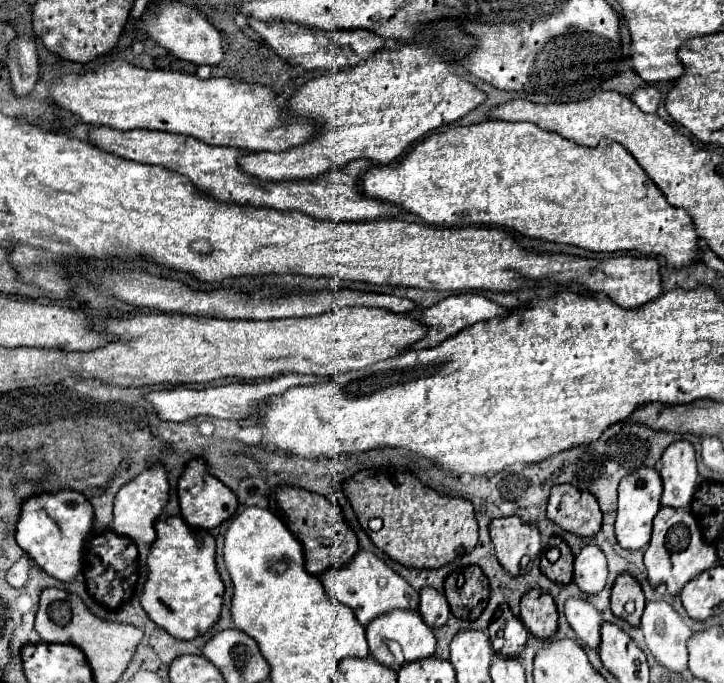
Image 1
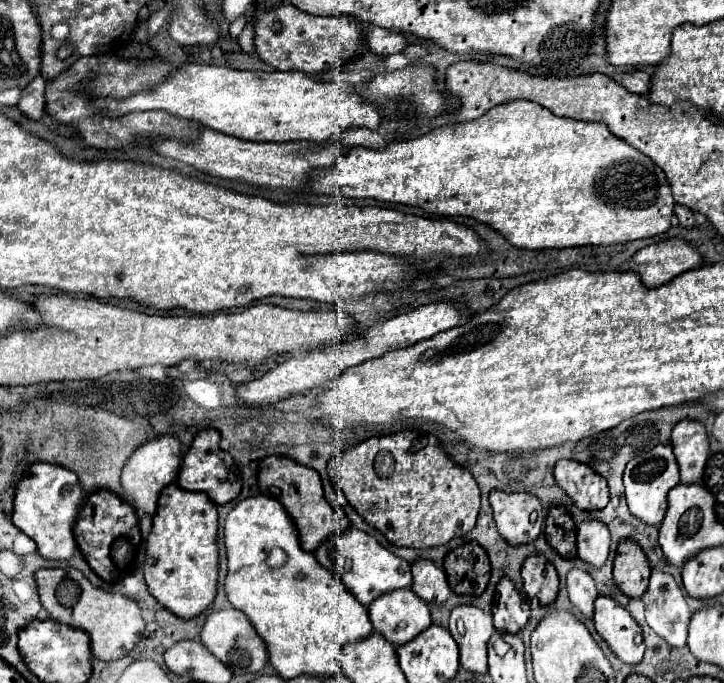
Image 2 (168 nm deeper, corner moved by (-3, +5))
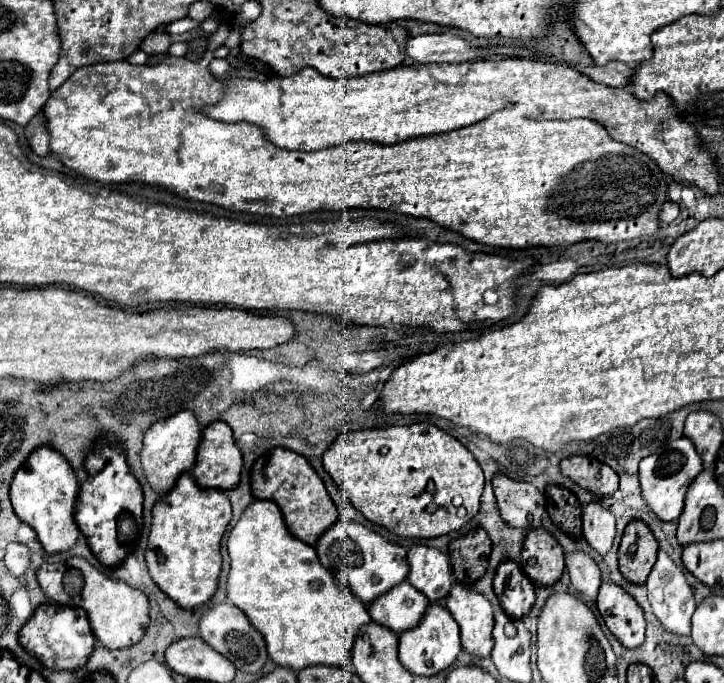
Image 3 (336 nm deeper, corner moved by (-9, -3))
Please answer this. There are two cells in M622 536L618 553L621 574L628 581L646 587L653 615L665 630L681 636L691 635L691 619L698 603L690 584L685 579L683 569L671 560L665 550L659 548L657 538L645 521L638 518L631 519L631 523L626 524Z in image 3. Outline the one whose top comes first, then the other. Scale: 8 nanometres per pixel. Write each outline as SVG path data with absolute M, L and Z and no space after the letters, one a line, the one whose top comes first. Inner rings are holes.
M634 518L626 524L619 546L619 570L634 584L644 585L655 564L659 543L645 521Z
M658 548L655 564L653 564L644 586L648 592L648 601L653 615L661 622L665 630L681 636L691 635L691 619L698 603L696 603L690 584L685 579L683 569L671 560L665 550Z

